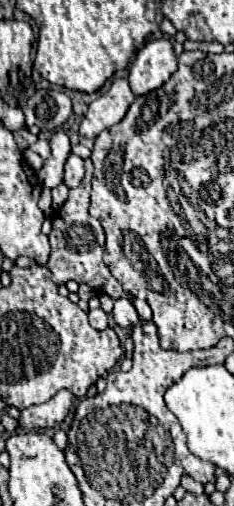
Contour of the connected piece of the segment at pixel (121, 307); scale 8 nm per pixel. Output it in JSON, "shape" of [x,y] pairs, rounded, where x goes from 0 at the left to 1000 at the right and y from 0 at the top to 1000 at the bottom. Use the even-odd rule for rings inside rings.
{"shape":[[[517,587],[517,591],[491,595],[483,630],[491,630],[491,638],[500,638],[509,646],[534,646],[534,650],[543,650],[543,646],[577,646],[577,642],[603,638],[603,630],[594,630],[568,599],[560,599],[543,587]]]}

